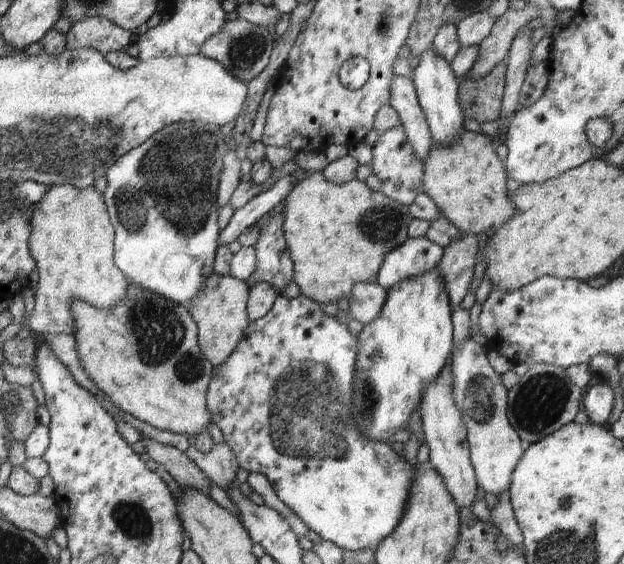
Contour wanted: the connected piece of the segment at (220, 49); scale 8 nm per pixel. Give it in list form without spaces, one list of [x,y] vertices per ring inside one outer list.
[[[237,18],[235,21],[227,21],[227,25],[223,25],[223,29],[219,33],[211,35],[201,45],[200,55],[219,61],[231,75],[235,75],[239,81],[249,84],[269,65],[274,45],[274,37],[267,28]]]

